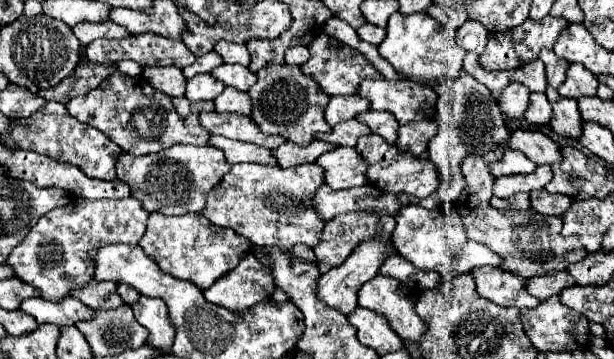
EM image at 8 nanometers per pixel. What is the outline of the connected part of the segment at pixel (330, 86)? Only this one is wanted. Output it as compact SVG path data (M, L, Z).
M319 34L309 44L309 52L311 52L311 58L301 66L301 72L311 76L327 96L353 94L357 90L357 86L361 84L361 80L365 80L365 78L381 78L381 74L373 68L373 64L369 64L369 60L365 56L357 54L357 50L337 42L335 38L329 38L327 34Z

